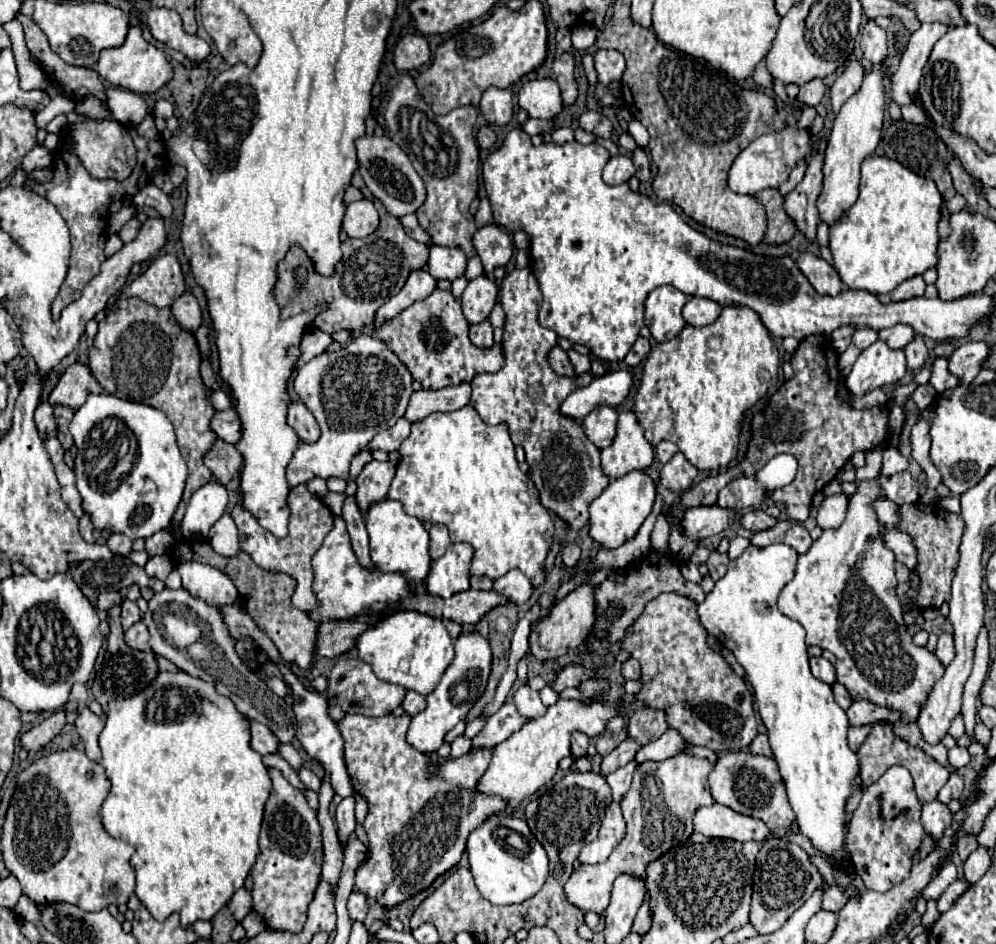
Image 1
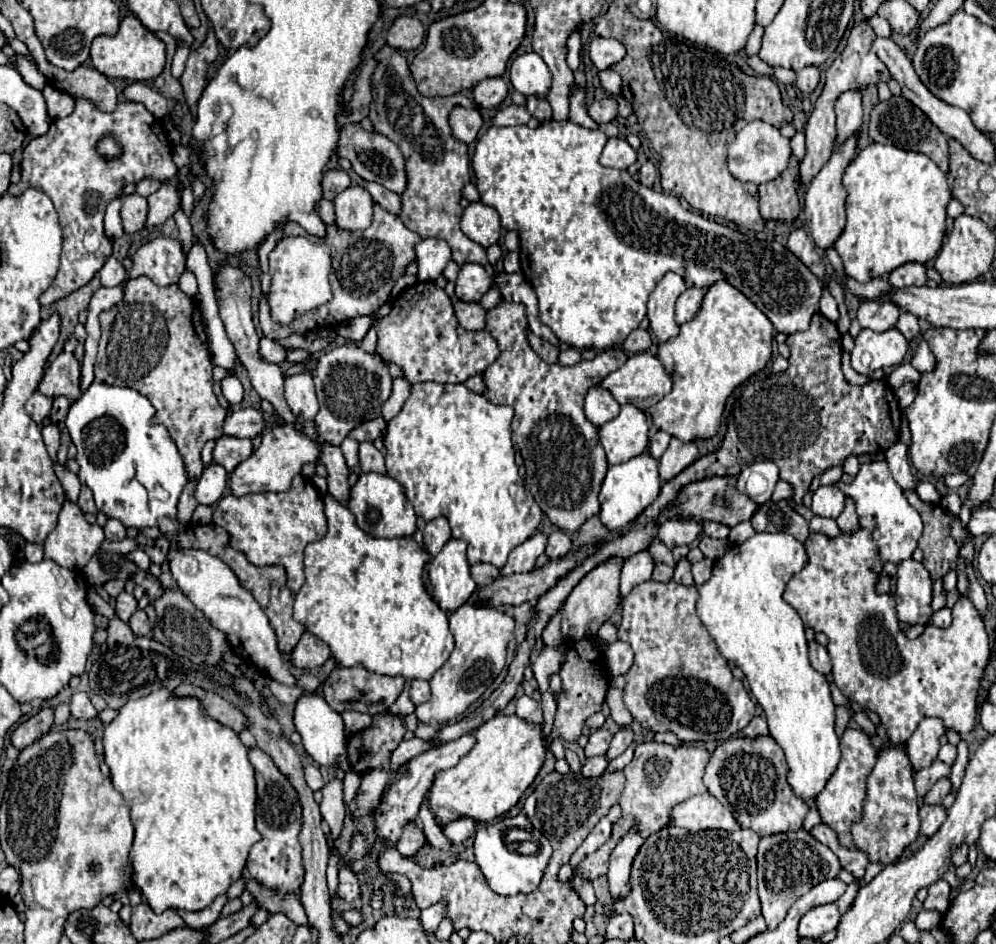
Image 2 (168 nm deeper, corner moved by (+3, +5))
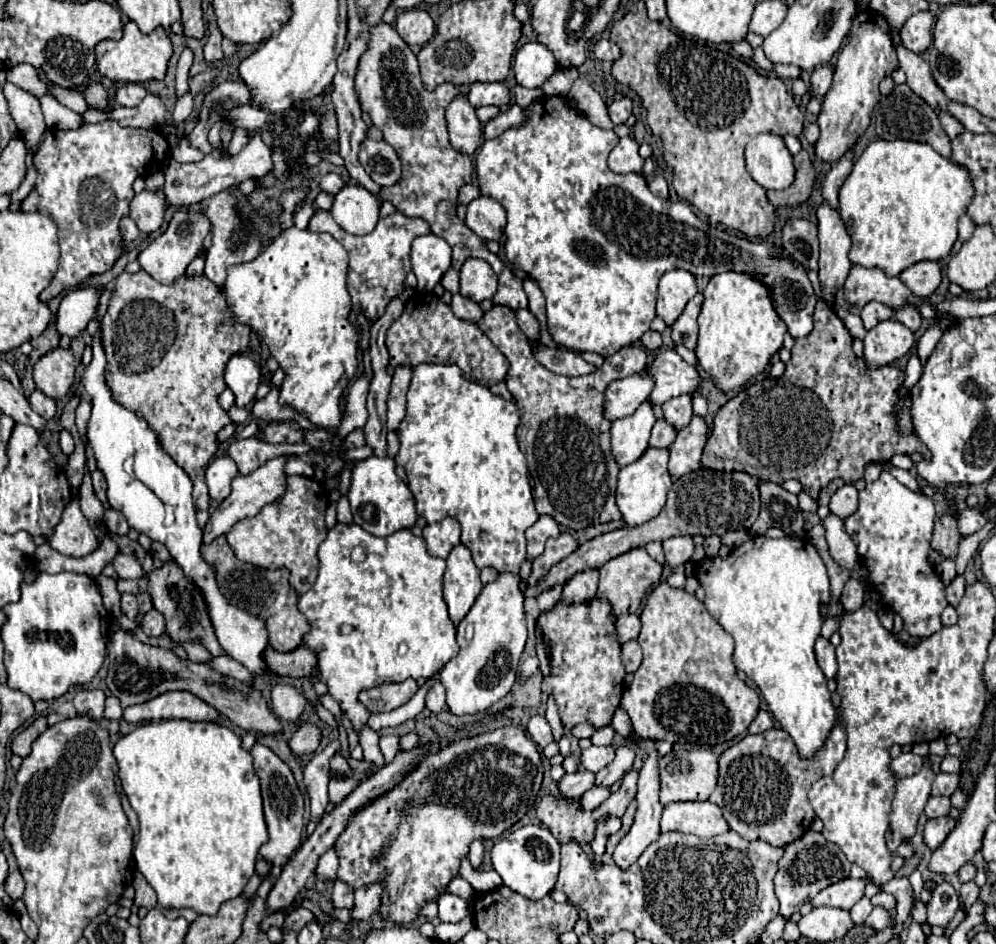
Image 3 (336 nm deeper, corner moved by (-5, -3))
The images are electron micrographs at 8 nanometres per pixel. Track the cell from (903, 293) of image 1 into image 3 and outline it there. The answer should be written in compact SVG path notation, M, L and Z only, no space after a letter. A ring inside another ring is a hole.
M919 261L907 267L899 279L917 297L929 297L941 283L941 265L937 261Z

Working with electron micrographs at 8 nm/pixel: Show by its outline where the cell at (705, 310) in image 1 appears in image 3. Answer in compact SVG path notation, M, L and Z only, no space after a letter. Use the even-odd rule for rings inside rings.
M697 293L683 309L683 313L679 315L679 319L671 325L671 337L675 341L675 345L685 345L687 349L695 349L697 345L697 335L699 335L699 327L697 327L697 315L701 311L701 303L703 303L703 295Z

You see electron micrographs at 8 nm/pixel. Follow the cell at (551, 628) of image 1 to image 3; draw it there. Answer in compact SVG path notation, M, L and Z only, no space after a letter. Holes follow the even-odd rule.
M639 547L619 557L613 557L611 561L603 563L599 571L601 571L601 577L599 577L597 597L605 597L611 603L615 615L623 615L623 613L635 613L639 609L645 595L659 583L663 575L663 565L651 559L643 547Z

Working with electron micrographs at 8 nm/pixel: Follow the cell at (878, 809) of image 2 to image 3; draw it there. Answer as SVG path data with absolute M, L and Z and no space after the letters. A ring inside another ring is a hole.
M901 753L897 759L891 761L893 775L915 775L923 767L923 757L915 753Z

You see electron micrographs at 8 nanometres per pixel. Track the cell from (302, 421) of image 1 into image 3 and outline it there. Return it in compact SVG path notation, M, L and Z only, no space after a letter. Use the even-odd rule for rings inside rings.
M295 225L283 229L279 237L267 245L255 259L241 261L227 267L227 279L221 287L227 315L241 325L247 325L269 347L285 371L279 387L279 401L289 403L295 411L305 415L313 425L339 428L341 425L341 395L357 373L357 349L361 341L361 327L351 317L351 297L347 293L347 251L329 233L313 233L297 229Z

